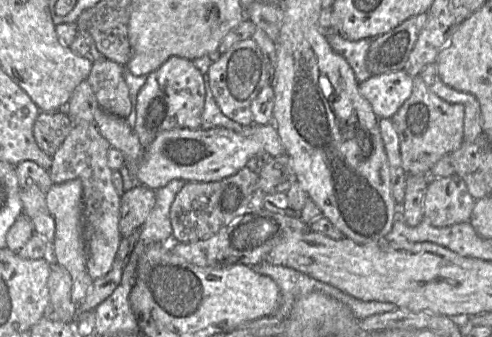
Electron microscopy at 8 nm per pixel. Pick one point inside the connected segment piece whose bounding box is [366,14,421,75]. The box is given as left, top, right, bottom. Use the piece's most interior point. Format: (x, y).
(389, 52)

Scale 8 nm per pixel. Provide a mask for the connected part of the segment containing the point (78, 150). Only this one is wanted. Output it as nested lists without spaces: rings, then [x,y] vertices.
[[[77,123],[52,156],[49,169],[53,184],[72,179],[82,182],[83,195],[83,236],[86,243],[86,270],[95,280],[112,268],[117,248],[121,240],[119,231],[120,198],[112,183],[112,170],[107,164],[110,143],[101,135],[96,124]]]

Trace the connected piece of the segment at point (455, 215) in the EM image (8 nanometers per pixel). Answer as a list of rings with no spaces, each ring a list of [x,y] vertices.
[[[456,175],[429,177],[423,198],[423,218],[434,227],[469,222],[476,200]]]

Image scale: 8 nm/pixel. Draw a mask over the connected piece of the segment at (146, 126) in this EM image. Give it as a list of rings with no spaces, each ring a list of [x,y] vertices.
[[[171,56],[146,77],[146,82],[137,96],[133,127],[143,149],[146,149],[161,132],[176,128],[201,128],[205,103],[204,78],[192,60]]]

